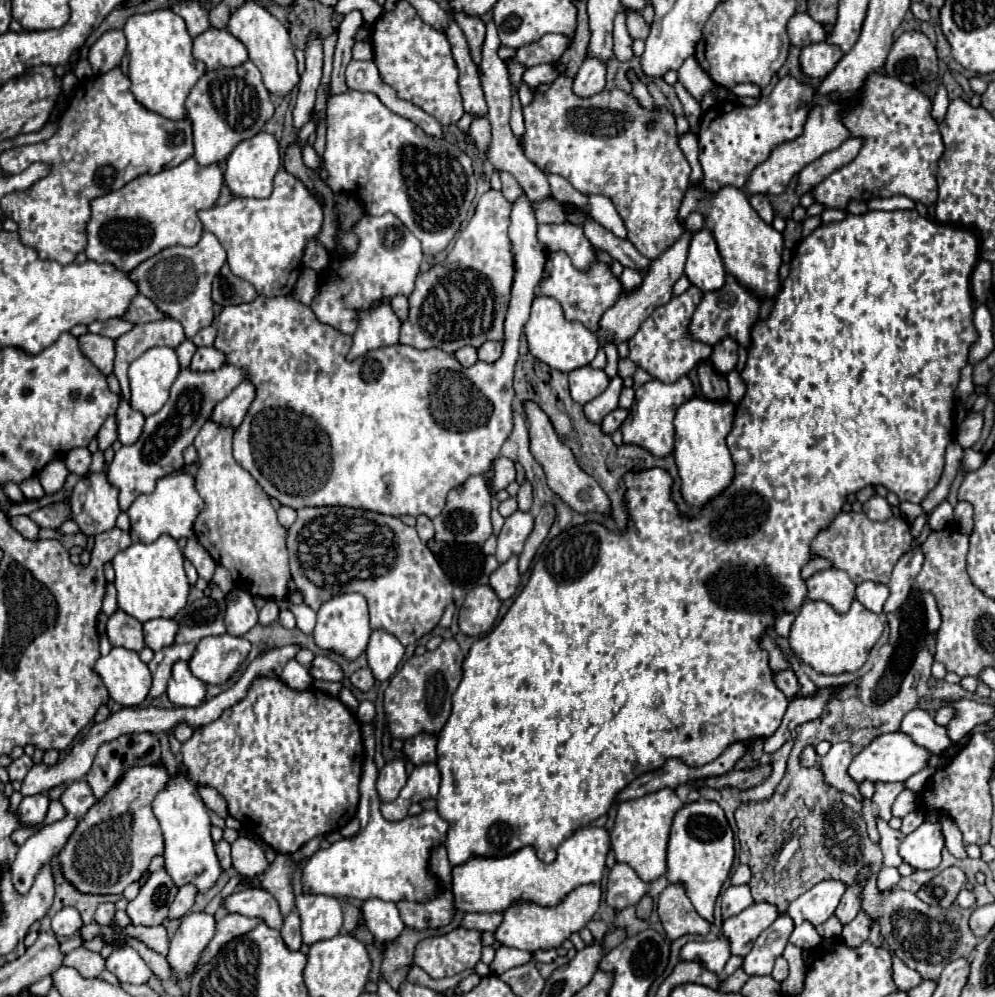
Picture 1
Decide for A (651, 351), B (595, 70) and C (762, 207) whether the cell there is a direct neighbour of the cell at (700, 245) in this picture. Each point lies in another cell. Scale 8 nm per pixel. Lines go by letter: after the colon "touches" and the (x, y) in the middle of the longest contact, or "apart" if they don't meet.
A: touches (697, 287)
B: apart
C: apart

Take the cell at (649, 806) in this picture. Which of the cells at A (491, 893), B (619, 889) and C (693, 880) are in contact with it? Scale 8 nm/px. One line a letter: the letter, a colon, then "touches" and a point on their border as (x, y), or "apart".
A: touches (609, 840)
B: touches (634, 871)
C: touches (668, 839)

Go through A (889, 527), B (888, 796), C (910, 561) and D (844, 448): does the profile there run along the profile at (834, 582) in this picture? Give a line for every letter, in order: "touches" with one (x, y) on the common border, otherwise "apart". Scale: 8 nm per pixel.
A: touches (846, 573)
B: apart
C: apart
D: touches (807, 589)

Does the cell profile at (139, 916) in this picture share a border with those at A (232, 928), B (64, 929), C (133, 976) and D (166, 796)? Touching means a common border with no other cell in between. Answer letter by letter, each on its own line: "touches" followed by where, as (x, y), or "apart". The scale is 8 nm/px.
A: apart
B: apart
C: apart
D: touches (171, 877)

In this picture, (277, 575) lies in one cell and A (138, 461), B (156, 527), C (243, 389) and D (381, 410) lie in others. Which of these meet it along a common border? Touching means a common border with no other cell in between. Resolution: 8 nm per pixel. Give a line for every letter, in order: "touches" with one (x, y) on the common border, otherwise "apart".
A: touches (199, 431)
B: touches (199, 496)
C: touches (222, 425)
D: touches (245, 468)

